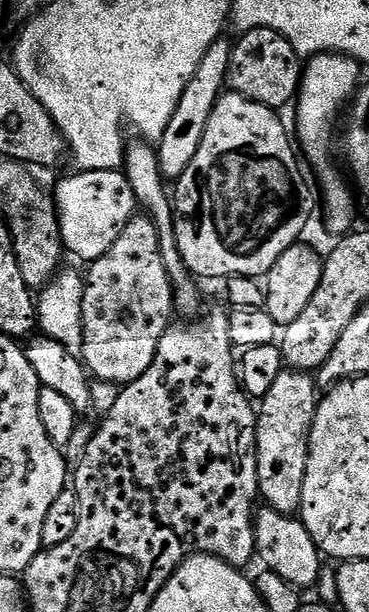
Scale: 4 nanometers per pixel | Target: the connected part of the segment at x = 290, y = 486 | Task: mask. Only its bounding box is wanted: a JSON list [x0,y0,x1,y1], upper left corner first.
[257,370,319,516]

